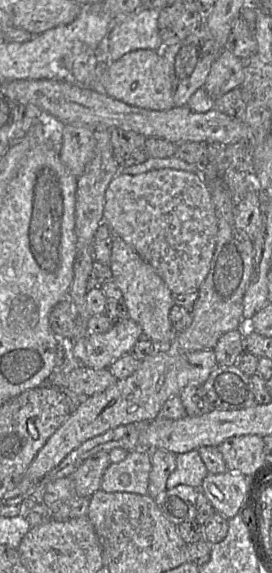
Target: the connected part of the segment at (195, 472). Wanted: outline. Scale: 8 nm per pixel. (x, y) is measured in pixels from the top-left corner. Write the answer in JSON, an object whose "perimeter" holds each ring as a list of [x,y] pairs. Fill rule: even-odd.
{"perimeter":[[[198,450],[177,455],[176,469],[167,480],[167,490],[184,484],[200,489],[208,470]]]}

